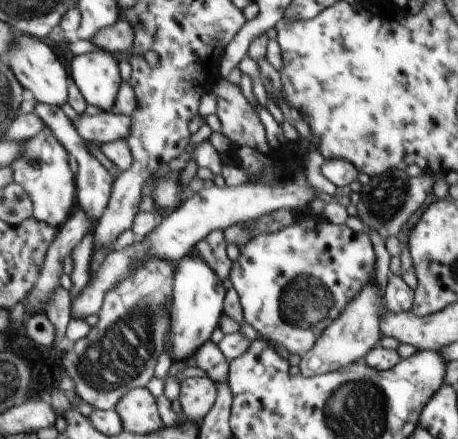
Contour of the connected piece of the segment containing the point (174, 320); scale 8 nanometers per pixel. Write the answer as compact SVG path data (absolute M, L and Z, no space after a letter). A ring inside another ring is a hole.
M191 250L176 264L173 274L173 295L169 306L169 335L167 336L171 363L189 359L202 345L209 342L212 330L220 325L226 291L220 278L208 266L208 262L202 257L196 257Z

